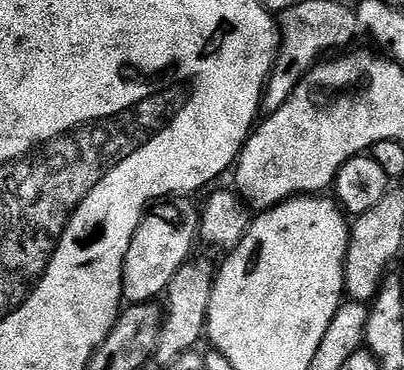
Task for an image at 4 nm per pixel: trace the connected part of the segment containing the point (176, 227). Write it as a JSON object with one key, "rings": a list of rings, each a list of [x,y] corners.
{"rings":[[[170,197],[146,210],[141,224],[135,229],[135,237],[131,237],[131,245],[123,261],[121,298],[126,304],[160,300],[168,292],[172,278],[179,273],[180,267],[191,259],[201,230],[201,212],[193,201],[189,197]]]}

